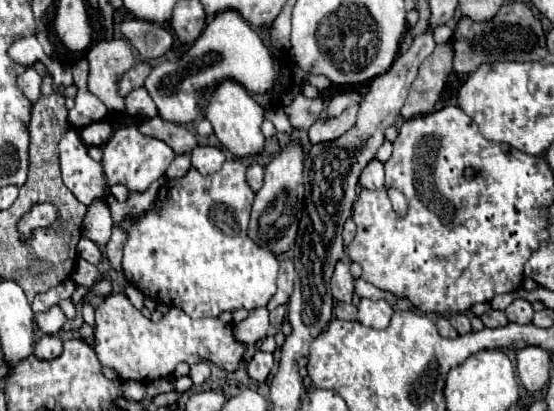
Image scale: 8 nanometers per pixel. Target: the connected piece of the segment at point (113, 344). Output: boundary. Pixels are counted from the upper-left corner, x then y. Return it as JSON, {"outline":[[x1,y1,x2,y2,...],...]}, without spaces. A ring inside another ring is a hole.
{"outline":[[109,294,95,308,95,346,99,362,117,370,123,380,151,382,171,376,179,362,195,364,197,360,209,360,227,372,235,372,243,358,245,344,237,342,231,332,231,324,219,318,189,318,181,308,171,308,161,322,145,318,125,294]]}

